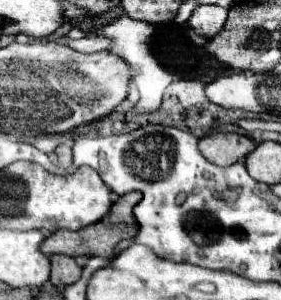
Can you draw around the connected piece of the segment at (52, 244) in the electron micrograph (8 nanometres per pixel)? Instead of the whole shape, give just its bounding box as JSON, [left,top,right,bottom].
[41,191,143,257]

